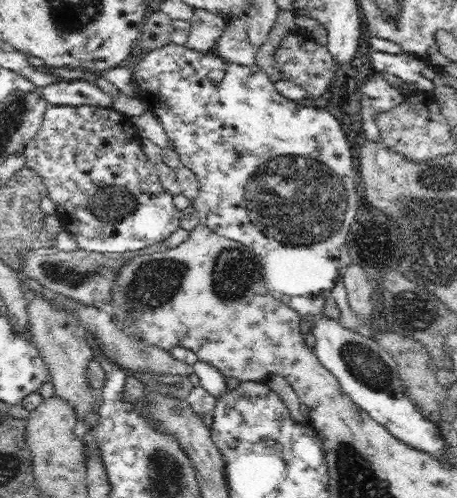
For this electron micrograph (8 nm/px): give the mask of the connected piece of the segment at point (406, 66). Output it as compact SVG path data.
M374 51L371 58L373 59L374 71L377 74L387 72L397 76L405 83L415 85L419 91L433 92L435 87L432 80L428 80L422 74L426 65L415 54L387 54L387 52Z

